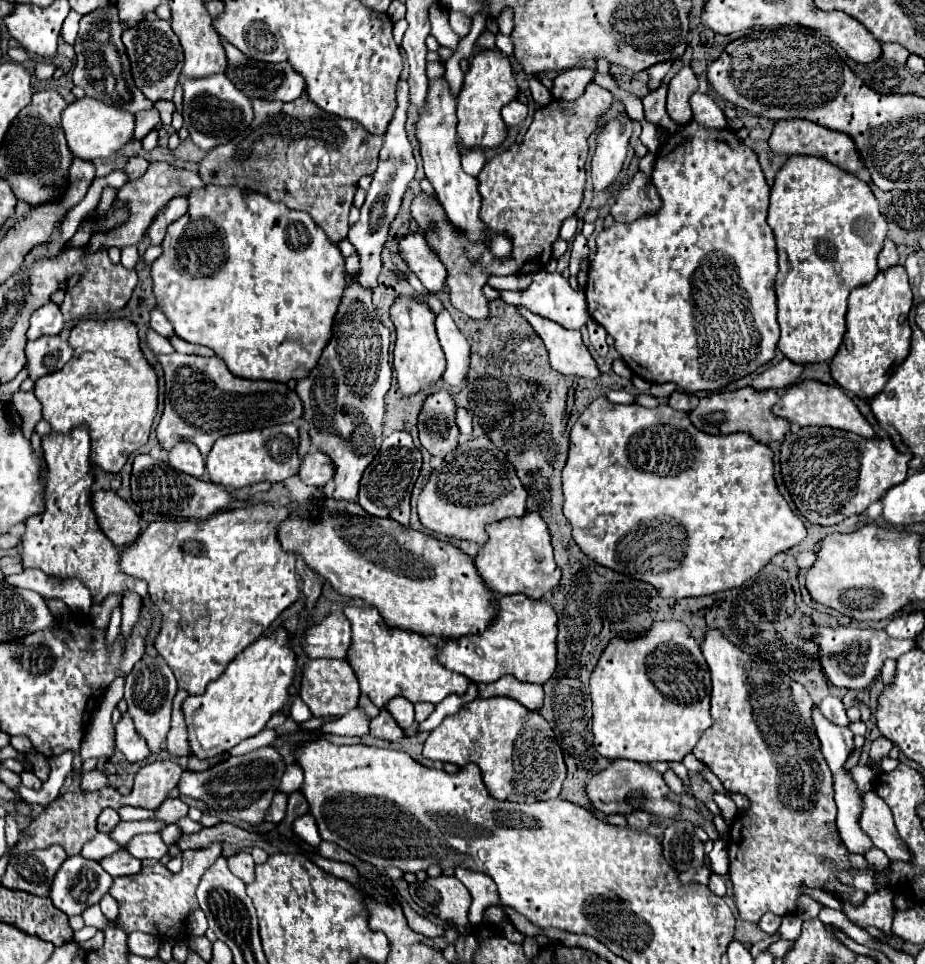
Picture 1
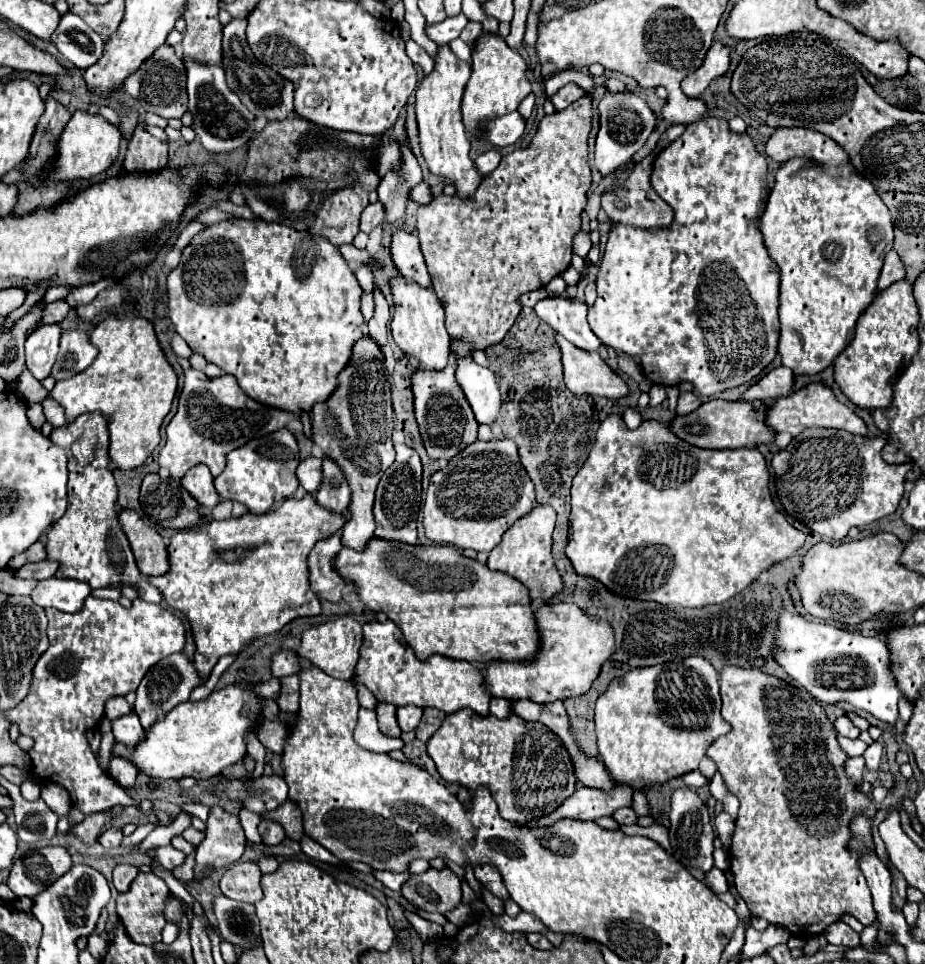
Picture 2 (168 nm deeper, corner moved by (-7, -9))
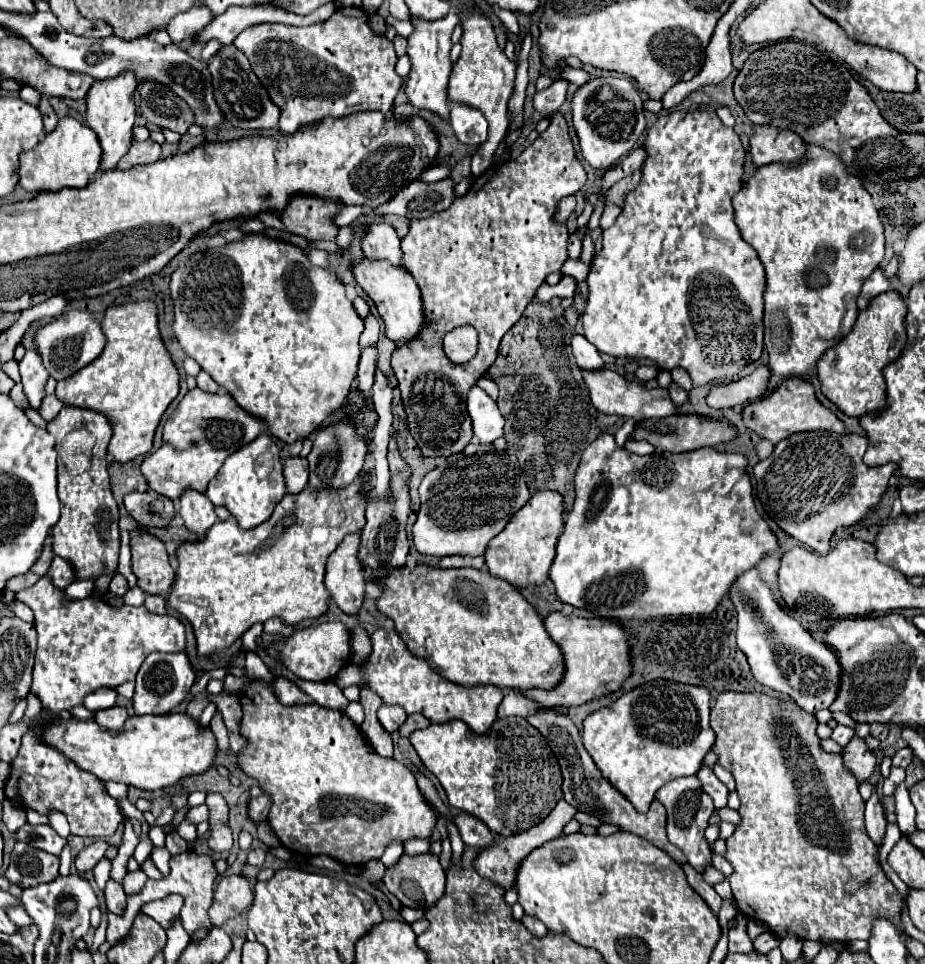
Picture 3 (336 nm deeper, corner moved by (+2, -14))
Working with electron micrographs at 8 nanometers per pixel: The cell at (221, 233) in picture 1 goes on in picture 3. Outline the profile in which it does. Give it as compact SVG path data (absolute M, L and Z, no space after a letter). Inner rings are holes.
M250 234L240 242L230 242L224 248L210 250L210 254L194 254L190 258L190 262L182 264L172 274L170 290L172 290L172 300L174 300L174 324L172 324L172 328L176 332L180 346L184 348L184 352L188 356L192 356L200 364L200 368L204 372L208 372L212 376L212 380L236 400L236 404L242 410L264 420L266 426L270 428L272 436L276 436L278 440L288 442L288 444L296 442L296 440L306 440L312 432L316 432L328 420L328 414L332 414L332 410L338 410L340 406L344 406L344 398L348 396L348 390L352 390L356 370L358 370L358 360L360 360L358 338L364 330L364 322L356 314L352 302L346 298L344 284L338 282L336 274L326 270L326 268L312 266L298 246L268 238L264 234Z

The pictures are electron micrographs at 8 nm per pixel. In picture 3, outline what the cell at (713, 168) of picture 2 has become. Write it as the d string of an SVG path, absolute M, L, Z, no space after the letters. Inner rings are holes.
M696 110L696 112L670 112L666 116L660 116L656 124L648 130L646 140L646 160L642 164L642 180L632 190L626 194L622 214L616 218L614 226L604 230L604 242L602 250L594 256L590 264L590 274L588 274L588 306L584 310L584 332L588 342L596 346L598 352L616 356L616 358L648 358L652 360L658 368L662 370L672 370L676 366L684 368L690 372L692 380L696 386L708 384L708 382L732 382L740 370L756 362L762 354L762 308L764 308L764 286L766 286L766 276L764 276L764 266L758 260L756 250L746 244L738 232L738 226L734 224L734 208L732 208L732 196L742 188L742 166L744 166L744 146L738 138L738 134L732 128L726 128L722 120L716 116L714 110Z

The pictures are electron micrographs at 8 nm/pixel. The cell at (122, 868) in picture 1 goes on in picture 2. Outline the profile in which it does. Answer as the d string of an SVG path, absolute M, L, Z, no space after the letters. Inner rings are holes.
M117 865L113 869L113 885L117 887L119 893L127 891L137 875L139 875L139 867L135 867L135 865Z

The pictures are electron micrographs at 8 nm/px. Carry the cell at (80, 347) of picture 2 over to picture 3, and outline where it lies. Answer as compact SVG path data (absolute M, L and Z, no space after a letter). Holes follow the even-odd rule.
M68 310L60 314L58 318L50 320L46 326L42 326L34 334L36 352L40 354L44 368L50 372L54 380L64 380L78 372L80 368L88 366L94 358L100 356L100 352L106 346L106 338L100 326L100 318L96 314L90 314L86 310Z

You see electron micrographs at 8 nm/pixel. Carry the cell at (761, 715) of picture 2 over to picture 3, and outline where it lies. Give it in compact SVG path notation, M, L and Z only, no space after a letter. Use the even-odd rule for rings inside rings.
M724 692L716 698L716 702L712 706L710 726L716 732L716 742L714 742L712 750L720 758L718 764L724 766L728 772L732 772L732 776L736 780L736 792L742 800L742 806L738 810L742 816L742 822L740 822L740 826L736 826L736 832L726 840L726 846L728 846L726 860L734 866L734 874L728 880L730 880L734 902L736 902L738 910L742 910L744 916L748 916L750 920L766 922L778 938L792 934L792 936L798 936L800 940L816 940L822 944L832 944L832 942L848 944L856 938L868 940L870 932L872 932L872 922L876 918L888 918L890 922L896 924L896 928L900 930L900 936L904 936L906 932L900 922L900 912L904 908L904 900L898 894L898 890L894 888L894 884L888 880L886 872L882 870L878 856L876 856L878 846L870 840L870 836L864 828L864 800L858 792L858 784L852 778L852 774L844 768L840 754L826 754L820 748L820 744L818 744L820 738L816 736L818 722L814 718L814 714L804 712L792 700L780 700L780 698L760 694L760 692Z

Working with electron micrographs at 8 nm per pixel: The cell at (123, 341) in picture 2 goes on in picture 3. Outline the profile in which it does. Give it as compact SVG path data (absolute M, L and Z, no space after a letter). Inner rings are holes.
M152 300L110 306L102 320L102 332L108 340L104 352L72 378L58 382L56 396L64 404L102 412L114 430L108 454L124 464L150 452L160 418L180 392L180 374L160 336Z

